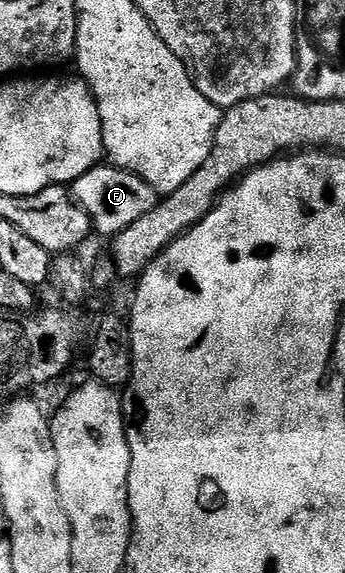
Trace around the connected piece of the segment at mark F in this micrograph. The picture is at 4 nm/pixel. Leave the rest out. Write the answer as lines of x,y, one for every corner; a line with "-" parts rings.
100,163
89,172
78,174
74,181
73,196
76,203
91,220
92,230
106,239
115,238
118,233
125,231
125,227
133,227
141,215
153,211
153,207
161,200
160,194
149,183
145,183
145,179
124,169
116,169
110,163

